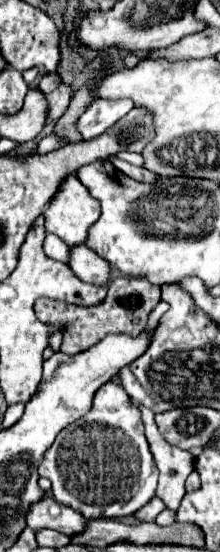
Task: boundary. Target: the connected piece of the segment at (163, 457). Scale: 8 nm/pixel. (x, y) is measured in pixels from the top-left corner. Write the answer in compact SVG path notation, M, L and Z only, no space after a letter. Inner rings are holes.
M140 406L142 410L142 422L146 428L146 438L150 444L150 452L154 456L154 462L160 470L158 490L156 496L164 500L164 504L172 510L176 510L184 498L184 482L188 474L194 470L194 456L178 446L172 446L162 438L158 432L158 426L154 422L154 412Z

